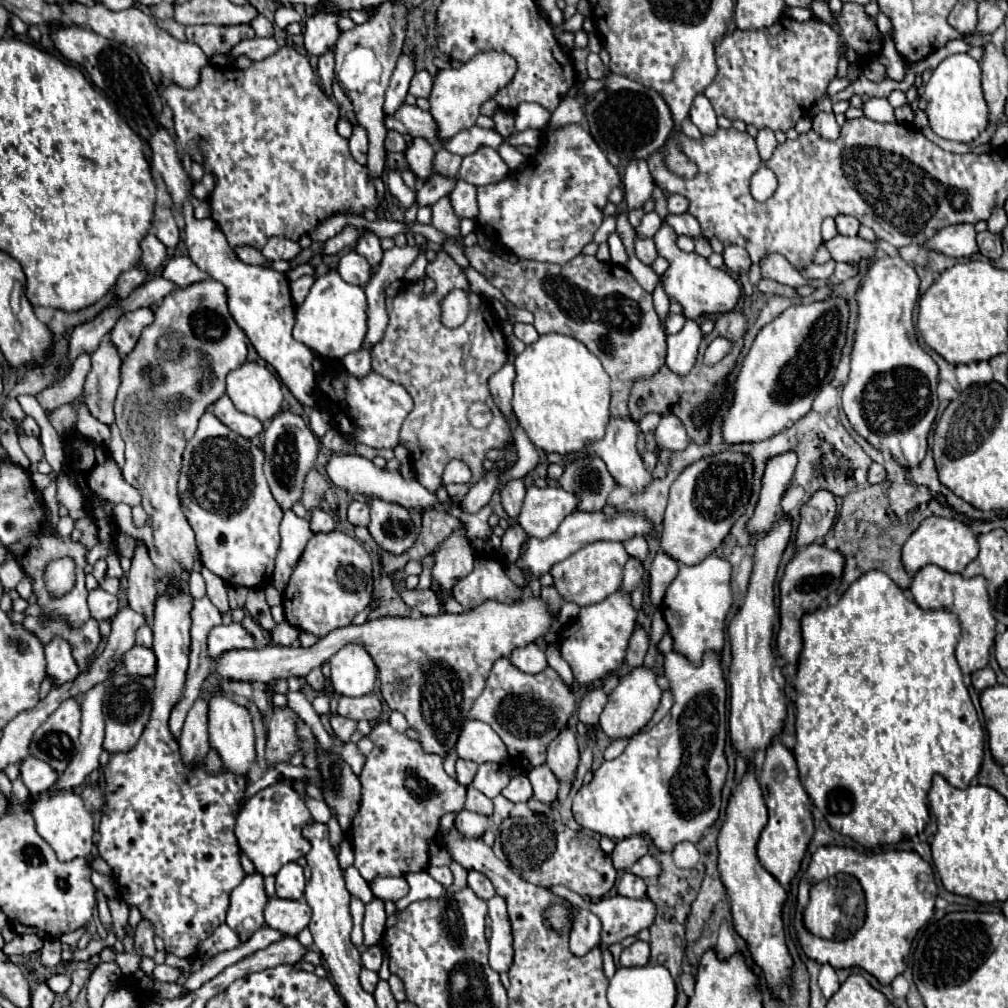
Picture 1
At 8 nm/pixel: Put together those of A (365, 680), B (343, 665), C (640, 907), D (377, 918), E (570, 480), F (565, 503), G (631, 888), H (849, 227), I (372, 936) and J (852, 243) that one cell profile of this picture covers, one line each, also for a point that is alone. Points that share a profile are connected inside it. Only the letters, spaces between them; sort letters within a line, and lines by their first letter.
A B
C
D I
E
F
G
H
J

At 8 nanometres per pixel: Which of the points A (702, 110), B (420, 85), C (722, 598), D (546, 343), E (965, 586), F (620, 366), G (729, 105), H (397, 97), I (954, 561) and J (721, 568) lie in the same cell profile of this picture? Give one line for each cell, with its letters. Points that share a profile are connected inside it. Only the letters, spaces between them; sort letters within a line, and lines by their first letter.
A
B
C J
D
E
F
G
H
I

